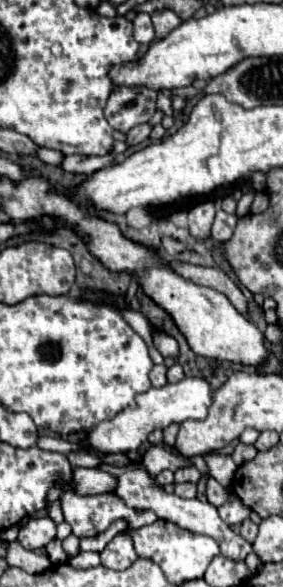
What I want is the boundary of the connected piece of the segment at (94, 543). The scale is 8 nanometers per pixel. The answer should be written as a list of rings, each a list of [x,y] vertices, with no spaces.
[[[112,523],[102,535],[90,537],[90,539],[82,539],[80,541],[80,551],[96,551],[96,553],[102,553],[104,547],[112,541],[112,537],[116,533],[120,533],[124,527],[126,527],[126,523]]]

